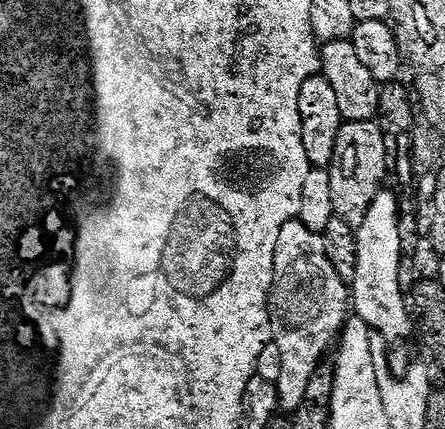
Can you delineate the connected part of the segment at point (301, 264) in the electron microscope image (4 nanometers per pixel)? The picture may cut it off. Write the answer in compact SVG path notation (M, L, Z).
M301 219L284 223L280 235L276 239L274 252L274 289L286 296L286 301L294 305L299 301L306 314L295 323L291 329L282 333L282 338L277 338L280 347L280 375L276 382L278 387L278 404L283 410L296 411L304 403L308 395L308 383L312 383L312 375L316 375L319 365L323 364L326 352L331 352L337 337L341 334L348 320L348 285L340 275L336 275L336 267L326 254L326 246L319 234L312 232Z

